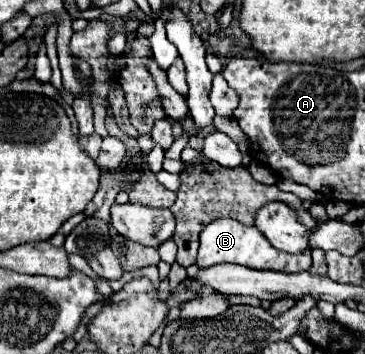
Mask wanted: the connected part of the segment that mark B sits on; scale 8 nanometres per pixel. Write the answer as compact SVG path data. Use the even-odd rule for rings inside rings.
M217 219L201 231L201 247L197 255L197 265L211 267L219 263L237 263L251 269L271 269L271 271L283 271L283 273L301 273L311 267L311 249L305 249L297 255L285 253L285 251L275 249L265 239L265 235L257 231L257 227L243 225L235 219Z

